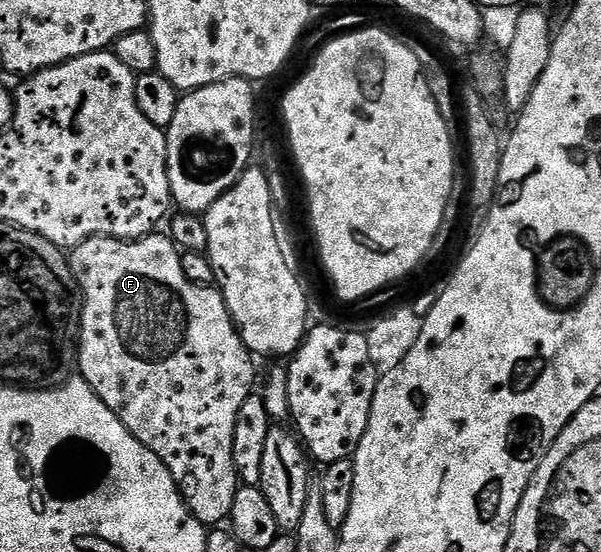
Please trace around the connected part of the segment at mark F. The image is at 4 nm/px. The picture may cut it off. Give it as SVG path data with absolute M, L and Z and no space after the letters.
M155 232L144 238L133 240L89 238L81 242L79 246L73 247L69 254L70 270L74 273L79 288L82 289L77 373L89 384L92 392L96 392L96 396L100 396L100 400L104 400L104 404L118 417L120 424L124 424L124 428L128 428L128 432L132 436L136 436L136 440L140 440L140 444L144 444L144 448L148 448L152 452L156 452L156 456L160 456L164 468L168 468L172 480L178 485L178 491L182 493L182 499L186 501L186 507L192 512L192 516L196 520L200 520L202 525L207 528L214 528L225 523L232 512L232 500L236 500L236 492L240 485L236 464L232 460L232 436L236 432L236 415L244 405L244 400L248 400L248 396L255 389L255 359L252 357L250 349L242 342L238 329L234 327L232 316L222 298L222 291L214 286L192 284L192 280L188 280L188 276L184 276L182 254L178 247L162 232Z

